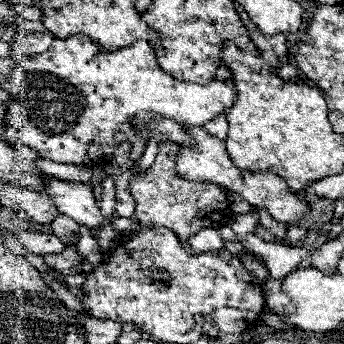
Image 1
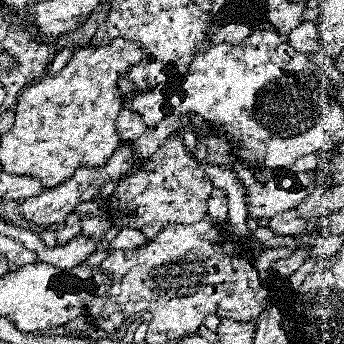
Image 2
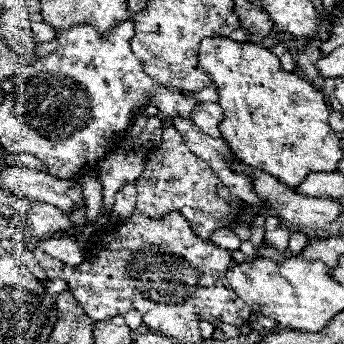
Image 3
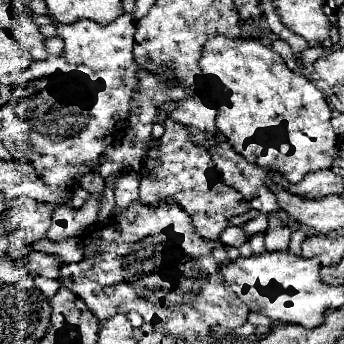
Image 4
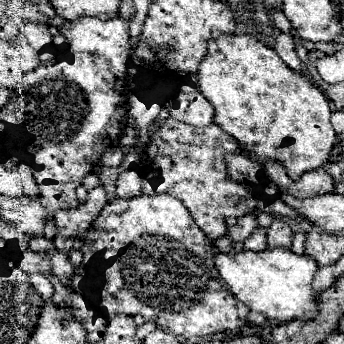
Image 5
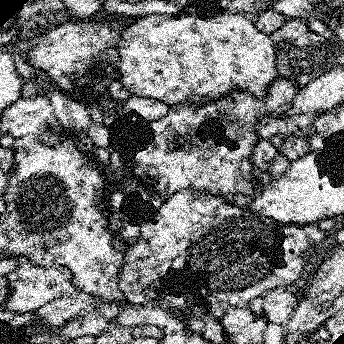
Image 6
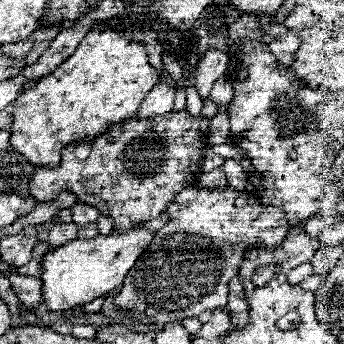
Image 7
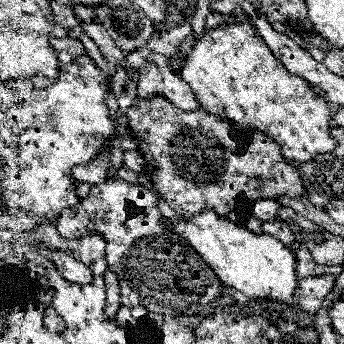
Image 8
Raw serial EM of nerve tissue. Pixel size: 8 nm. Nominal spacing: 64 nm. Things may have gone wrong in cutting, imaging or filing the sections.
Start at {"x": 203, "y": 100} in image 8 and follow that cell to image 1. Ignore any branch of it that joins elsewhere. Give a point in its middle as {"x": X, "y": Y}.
{"x": 278, "y": 127}

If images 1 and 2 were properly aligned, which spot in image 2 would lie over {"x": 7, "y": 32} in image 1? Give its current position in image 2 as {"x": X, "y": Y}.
{"x": 336, "y": 32}

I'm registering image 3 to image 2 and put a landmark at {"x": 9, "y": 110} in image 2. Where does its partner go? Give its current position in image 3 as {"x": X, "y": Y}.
{"x": 334, "y": 110}

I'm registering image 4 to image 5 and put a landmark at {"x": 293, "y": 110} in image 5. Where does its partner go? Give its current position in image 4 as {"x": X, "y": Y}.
{"x": 293, "y": 110}

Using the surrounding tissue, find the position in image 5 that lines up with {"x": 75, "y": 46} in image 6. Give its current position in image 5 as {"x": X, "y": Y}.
{"x": 181, "y": 13}

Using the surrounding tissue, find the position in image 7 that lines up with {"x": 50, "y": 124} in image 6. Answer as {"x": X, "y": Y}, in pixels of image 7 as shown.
{"x": 232, "y": 56}

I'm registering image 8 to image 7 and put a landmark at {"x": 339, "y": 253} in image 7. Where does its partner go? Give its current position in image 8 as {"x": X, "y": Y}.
{"x": 4, "y": 253}

